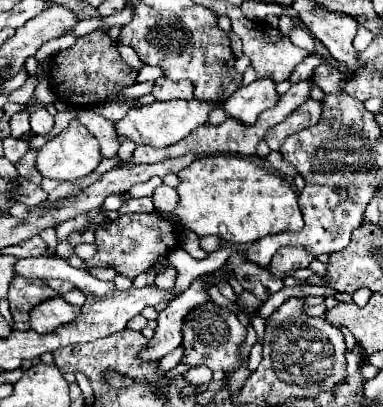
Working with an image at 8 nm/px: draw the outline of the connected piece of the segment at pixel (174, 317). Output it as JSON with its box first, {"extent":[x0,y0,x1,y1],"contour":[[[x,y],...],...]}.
{"extent":[138,277,212,361],"contour":[[[198,277],[182,295],[174,297],[168,307],[158,313],[158,327],[154,329],[154,337],[138,355],[142,361],[158,361],[180,345],[180,323],[184,323],[184,315],[188,315],[188,311],[196,307],[196,303],[210,299],[204,291],[210,285],[212,283],[206,283],[202,277]]]}

